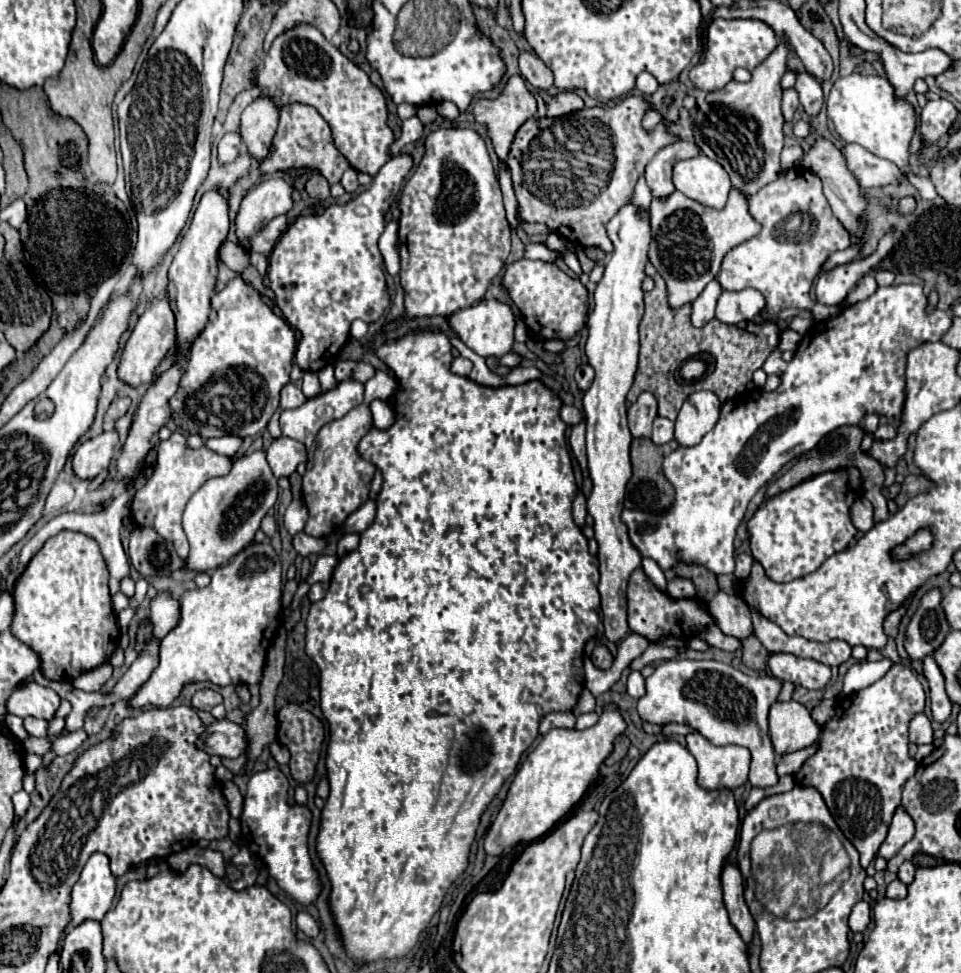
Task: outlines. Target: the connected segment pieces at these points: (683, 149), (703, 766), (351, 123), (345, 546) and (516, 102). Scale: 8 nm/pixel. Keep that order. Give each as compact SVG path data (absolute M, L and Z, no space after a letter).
M678 140L670 146L664 146L656 156L648 162L644 178L654 198L668 198L668 194L674 192L672 184L672 168L678 160L694 158L700 154L700 148L694 142Z
M688 734L686 748L698 762L698 782L706 790L738 788L748 780L750 752L740 746L714 746L702 734Z
M300 24L278 36L264 56L264 68L256 74L254 84L278 104L302 102L314 106L328 122L334 146L356 172L376 176L390 160L388 150L396 138L386 124L388 110L384 94L370 82L368 74L332 46L318 28Z
M344 534L344 536L340 538L340 542L338 542L338 558L342 558L344 554L356 550L358 542L360 542L360 536L358 536L358 534Z
M512 76L508 80L504 92L496 100L478 100L474 104L474 118L476 118L476 122L480 122L488 130L492 146L494 146L500 162L504 162L504 164L506 164L506 158L510 152L512 138L516 136L516 130L532 116L536 116L536 98L526 88L526 82L522 76Z

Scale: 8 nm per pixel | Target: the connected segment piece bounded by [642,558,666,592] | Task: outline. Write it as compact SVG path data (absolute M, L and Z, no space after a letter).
M644 558L642 560L642 570L648 578L648 582L652 582L652 586L656 586L660 592L664 592L664 586L666 586L666 578L664 578L664 572L660 570L660 566L656 562L652 562L650 558Z

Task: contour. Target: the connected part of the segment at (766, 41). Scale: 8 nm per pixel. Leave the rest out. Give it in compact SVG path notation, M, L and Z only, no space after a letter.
M716 18L708 28L706 38L708 38L708 44L706 44L706 52L704 52L704 62L700 60L700 64L696 64L690 70L690 80L696 84L696 88L700 88L704 92L714 92L714 90L724 88L732 80L732 72L738 66L746 68L746 70L754 70L778 46L778 38L776 38L774 30L760 20Z

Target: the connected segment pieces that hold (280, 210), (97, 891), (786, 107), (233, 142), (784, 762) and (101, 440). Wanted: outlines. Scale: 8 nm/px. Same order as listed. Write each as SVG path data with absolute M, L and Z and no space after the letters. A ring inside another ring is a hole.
M264 178L244 196L236 216L236 234L244 248L248 248L248 238L252 234L292 208L292 190L294 188L284 178Z
M92 854L72 890L72 922L76 926L84 920L102 920L104 914L112 908L116 896L118 880L110 870L106 854Z
M794 88L784 90L784 98L782 98L782 114L784 114L786 120L792 120L792 116L794 116L794 112L796 112L798 104L800 104L800 102L798 102L796 90L794 90Z
M232 132L232 134L224 134L222 138L220 138L220 142L218 142L218 160L222 162L222 164L228 164L228 162L232 162L240 152L242 152L242 138L240 138L240 134L238 132Z
M814 744L814 746L806 748L806 750L798 750L798 752L786 754L786 756L778 756L778 768L776 768L778 774L780 776L784 776L784 774L796 774L798 768L804 764L804 760L816 752L816 746L818 744Z
M106 430L94 438L84 440L78 450L74 452L72 468L78 478L92 480L102 470L106 470L114 458L114 452L118 456L120 452L120 440L116 430ZM116 448L116 450L114 450Z

